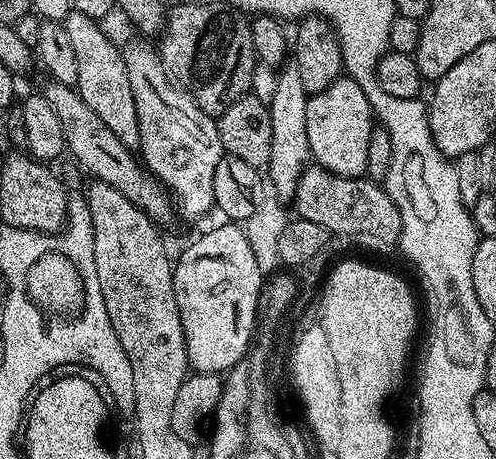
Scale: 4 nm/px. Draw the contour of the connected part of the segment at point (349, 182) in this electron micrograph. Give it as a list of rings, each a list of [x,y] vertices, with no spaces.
[[[317,166],[307,167],[292,201],[297,215],[327,228],[335,237],[347,236],[374,252],[390,252],[402,239],[400,210],[381,183],[360,176],[337,176]]]

